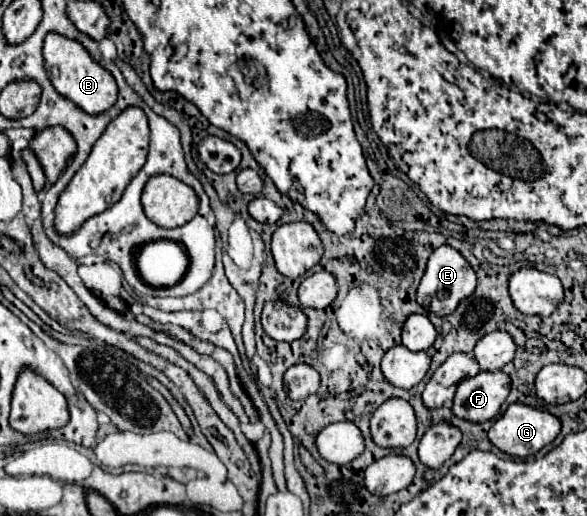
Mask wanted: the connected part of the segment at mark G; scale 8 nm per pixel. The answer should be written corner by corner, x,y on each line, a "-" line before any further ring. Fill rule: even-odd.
512,403
506,409
504,417
496,419
494,425
490,427
488,439
502,453
508,453
512,457
530,457
530,455
538,453
542,447
546,447
548,443
552,443
558,433
560,433
560,421
554,415
550,415
548,411
540,411
536,407
528,407
528,405
520,405
520,403

